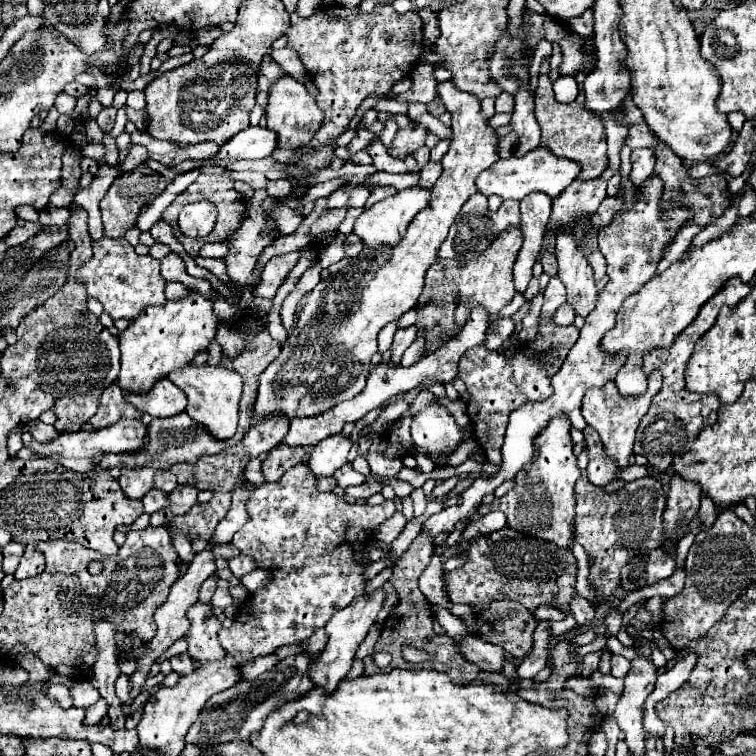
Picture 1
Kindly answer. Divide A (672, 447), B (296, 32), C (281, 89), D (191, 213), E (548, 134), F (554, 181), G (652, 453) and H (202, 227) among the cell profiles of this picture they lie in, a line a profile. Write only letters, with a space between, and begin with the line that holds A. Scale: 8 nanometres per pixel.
A G
B
C
D H
E
F

